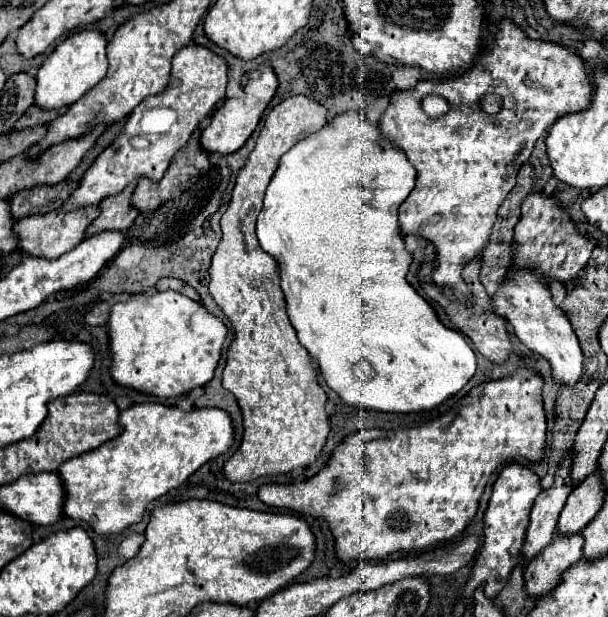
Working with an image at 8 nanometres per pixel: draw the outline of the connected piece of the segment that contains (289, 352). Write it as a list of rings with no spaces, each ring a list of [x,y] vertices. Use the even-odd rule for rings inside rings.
[[[296,95],[278,103],[268,113],[254,151],[238,171],[228,209],[220,219],[222,239],[210,265],[210,295],[236,331],[222,383],[236,395],[244,415],[242,445],[224,463],[224,475],[232,483],[248,483],[258,477],[310,467],[322,455],[330,433],[326,393],[318,385],[308,351],[300,345],[288,321],[278,263],[262,251],[256,239],[256,213],[262,209],[264,191],[278,167],[280,155],[298,139],[318,133],[326,123],[326,109],[308,97]]]

